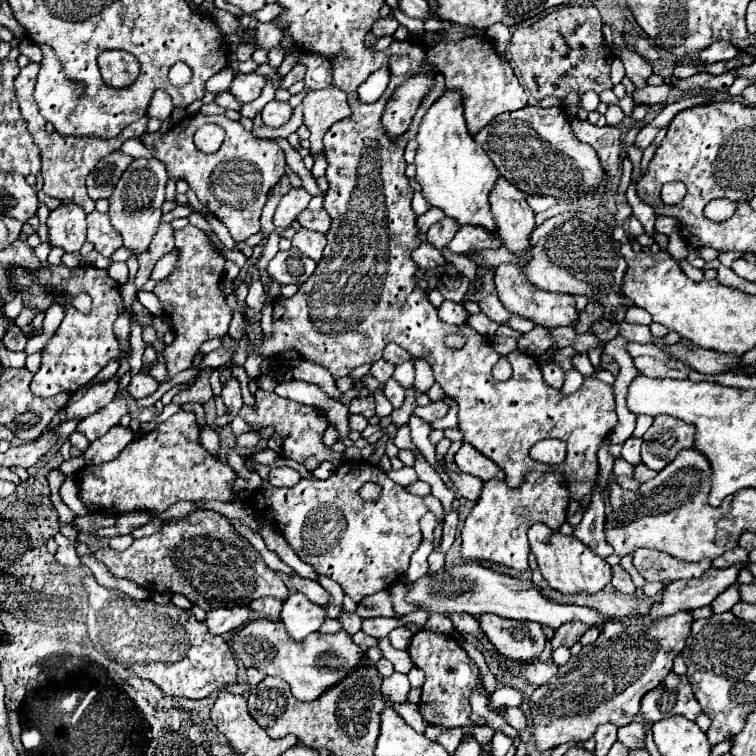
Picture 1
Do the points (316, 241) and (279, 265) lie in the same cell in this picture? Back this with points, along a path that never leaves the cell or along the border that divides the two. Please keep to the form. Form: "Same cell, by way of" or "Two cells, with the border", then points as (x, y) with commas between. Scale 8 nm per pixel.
Two cells, with the border (292, 247), (297, 248), (297, 251), (302, 252), (302, 254), (312, 258), (317, 263)

